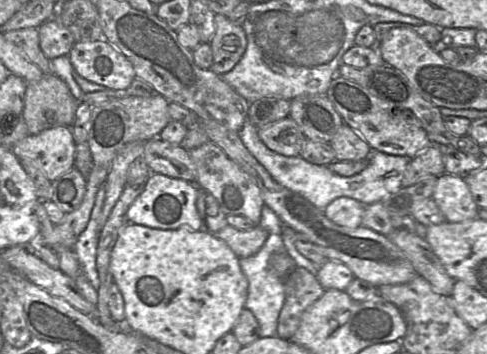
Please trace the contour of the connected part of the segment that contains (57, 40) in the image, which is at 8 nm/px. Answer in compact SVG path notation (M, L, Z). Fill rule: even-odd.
M50 18L37 29L39 32L39 46L49 60L60 56L68 56L75 44L75 39L65 26Z

